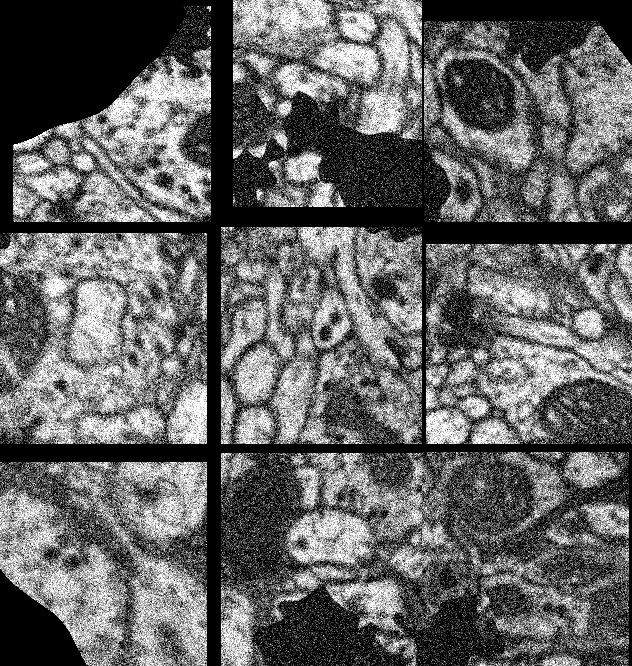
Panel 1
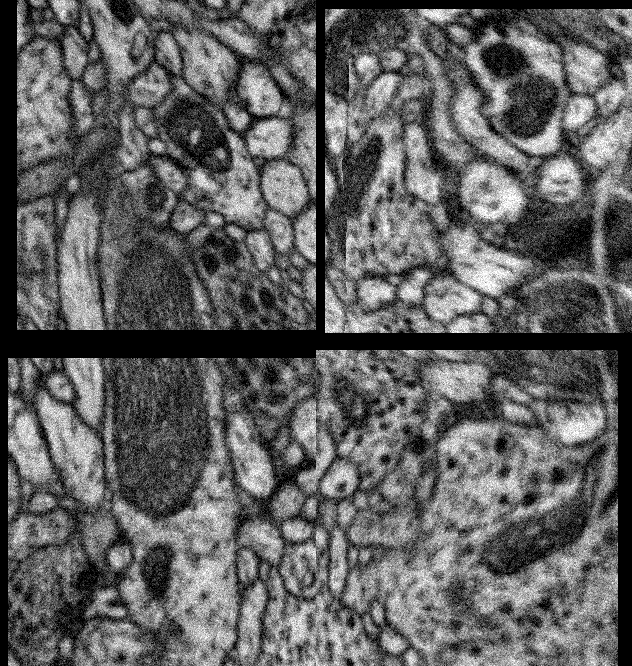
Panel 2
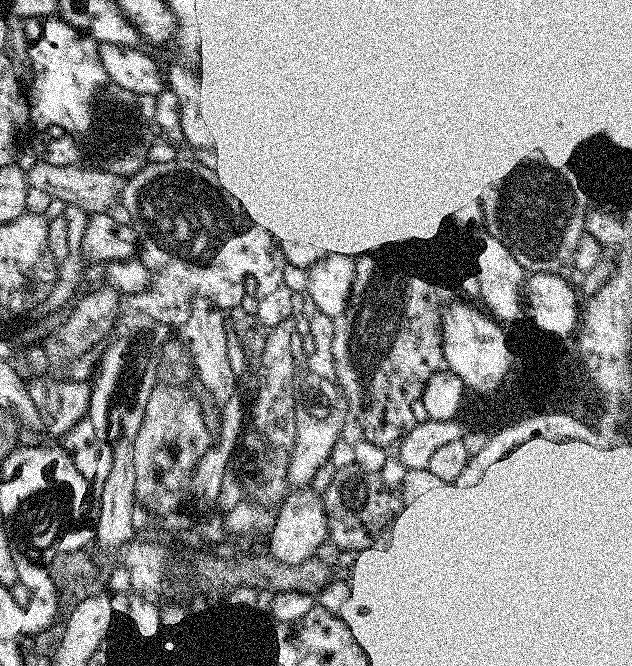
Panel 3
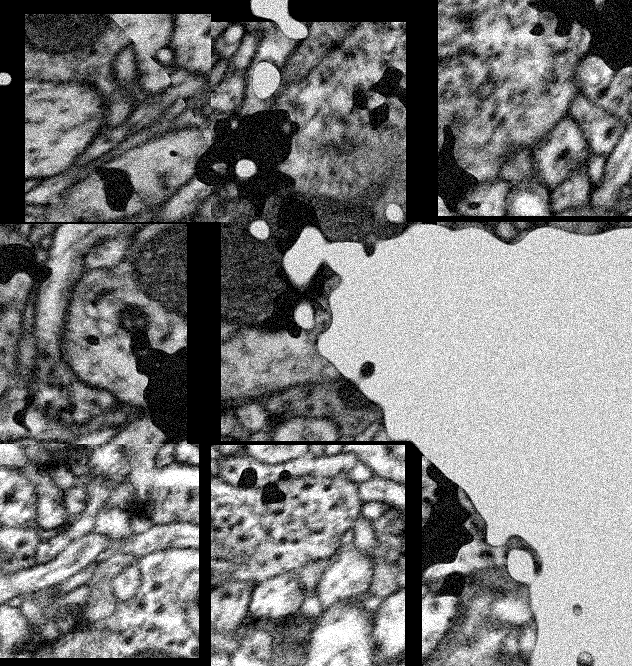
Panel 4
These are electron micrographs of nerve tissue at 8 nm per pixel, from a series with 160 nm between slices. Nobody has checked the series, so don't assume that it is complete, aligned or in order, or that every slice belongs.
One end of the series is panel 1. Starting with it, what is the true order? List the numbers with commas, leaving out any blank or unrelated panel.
1, 3, 2, 4

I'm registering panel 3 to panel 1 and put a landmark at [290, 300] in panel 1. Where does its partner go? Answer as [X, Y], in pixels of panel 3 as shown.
[350, 525]

